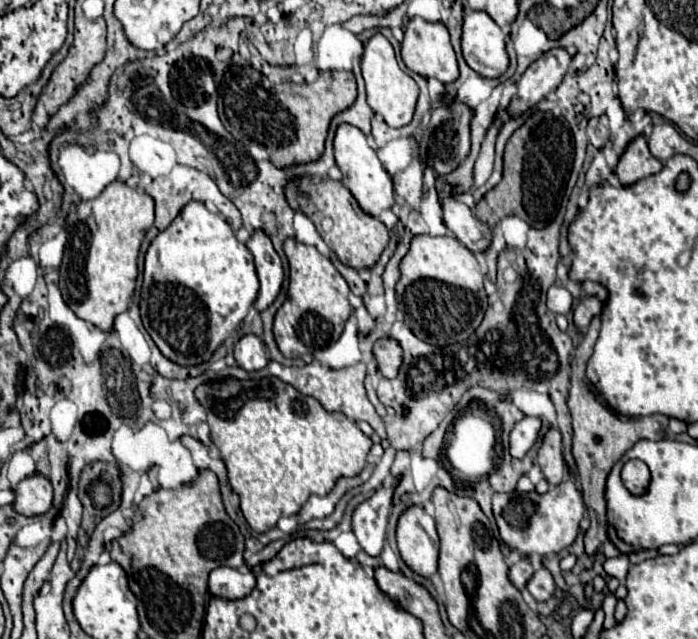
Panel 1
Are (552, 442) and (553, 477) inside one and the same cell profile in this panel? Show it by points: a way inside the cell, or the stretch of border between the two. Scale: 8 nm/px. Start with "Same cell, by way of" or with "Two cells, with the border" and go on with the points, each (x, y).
Same cell, by way of (557, 448)

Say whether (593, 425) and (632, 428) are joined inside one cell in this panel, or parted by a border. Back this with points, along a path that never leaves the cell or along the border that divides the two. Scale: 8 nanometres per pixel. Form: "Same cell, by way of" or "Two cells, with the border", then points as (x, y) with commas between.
Same cell, by way of (613, 429)

